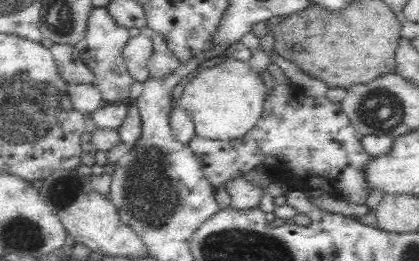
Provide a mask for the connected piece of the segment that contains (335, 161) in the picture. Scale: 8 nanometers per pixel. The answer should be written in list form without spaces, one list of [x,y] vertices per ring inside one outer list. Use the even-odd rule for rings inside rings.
[[[270,62],[268,72],[274,79],[274,85],[266,97],[263,115],[250,132],[230,141],[210,140],[195,136],[187,144],[194,156],[199,159],[203,176],[215,188],[222,187],[224,189],[230,181],[243,177],[247,171],[252,171],[255,167],[263,167],[267,170],[269,178],[280,181],[287,192],[292,190],[306,193],[308,191],[322,191],[322,193],[328,193],[328,195],[343,199],[352,205],[365,205],[368,201],[368,195],[374,190],[370,180],[368,180],[367,173],[372,155],[363,149],[358,131],[344,114],[341,103],[333,103],[326,96],[304,97],[304,103],[300,103],[298,95],[294,93],[294,89],[296,89],[294,83],[275,62]]]

